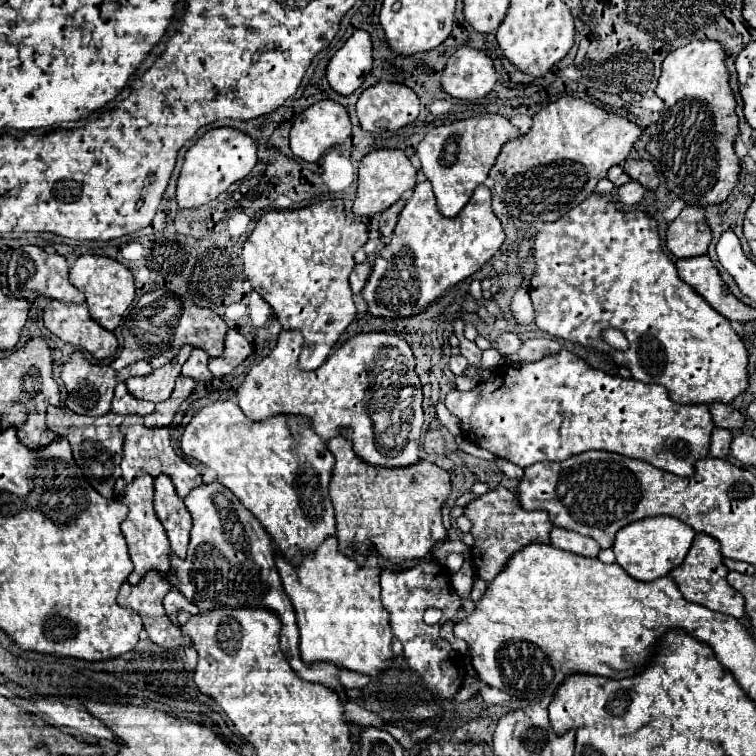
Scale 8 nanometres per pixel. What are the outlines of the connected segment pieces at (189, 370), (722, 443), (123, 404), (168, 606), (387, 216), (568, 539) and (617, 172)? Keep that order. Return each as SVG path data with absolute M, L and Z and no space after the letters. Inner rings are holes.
M192 349L192 355L190 359L184 363L182 367L182 375L194 379L194 381L210 381L212 379L212 373L208 369L208 357L206 357L206 351L200 351L200 349Z
M716 427L714 433L712 433L710 455L712 455L712 457L718 457L718 459L730 457L730 443L732 443L732 439L734 439L732 431L728 431L728 429L718 429L718 427Z
M120 383L114 391L114 401L112 401L112 411L116 415L150 415L154 411L154 403L142 401L142 399L134 399L128 391L126 385Z
M172 589L166 597L164 597L164 609L166 609L166 613L168 613L168 617L170 617L170 621L176 625L178 621L176 621L176 615L178 615L178 611L188 611L188 613L192 613L192 605L184 599L184 595L180 593L180 591L176 591L176 589Z
M400 199L396 201L392 207L388 207L384 213L380 213L380 233L382 233L382 239L388 241L394 227L396 227L396 221L398 221L398 215L402 211L402 207L406 205L406 199Z
M560 527L552 529L550 539L552 539L552 547L558 547L562 551L582 555L582 557L596 557L600 551L600 547L598 547L598 543L594 543L594 539L578 535L574 531L560 529Z
M616 165L616 167L612 167L612 169L608 171L608 179L614 183L614 187L620 187L620 185L624 185L624 183L630 181L630 177L622 171L620 165Z

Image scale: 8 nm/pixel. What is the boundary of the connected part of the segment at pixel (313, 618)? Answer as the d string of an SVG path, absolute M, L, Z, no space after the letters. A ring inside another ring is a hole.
M328 537L314 557L304 557L300 567L294 567L284 557L276 557L282 585L296 609L300 627L302 661L332 663L340 669L380 679L394 667L392 629L388 611L380 601L380 565L378 557L368 553L366 565L360 567L354 559L338 549L336 537Z

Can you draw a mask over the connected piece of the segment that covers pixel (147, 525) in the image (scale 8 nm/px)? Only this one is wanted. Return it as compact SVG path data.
M144 473L138 475L132 483L118 479L118 483L114 487L114 499L124 503L130 509L128 519L122 523L122 533L126 537L130 557L134 563L134 571L130 573L128 583L136 585L148 571L158 571L160 575L164 575L168 579L168 575L170 575L170 545L168 545L166 531L160 525L160 521L156 519L156 513L152 507L154 505L154 479Z

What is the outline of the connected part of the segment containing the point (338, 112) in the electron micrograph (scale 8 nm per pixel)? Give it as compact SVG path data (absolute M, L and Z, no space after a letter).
M326 99L326 101L314 103L302 115L296 117L296 121L290 129L290 149L298 159L316 163L326 149L342 145L348 137L350 137L350 117L348 117L346 109L342 105Z

